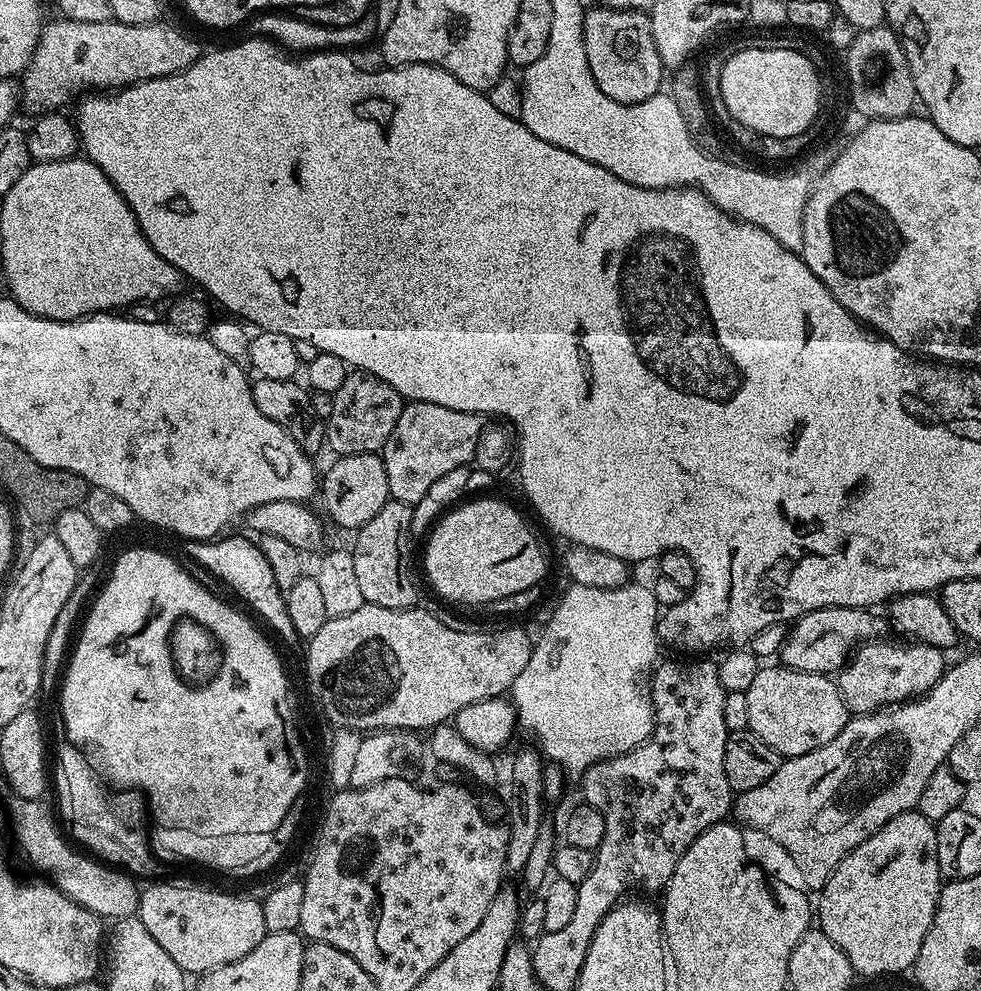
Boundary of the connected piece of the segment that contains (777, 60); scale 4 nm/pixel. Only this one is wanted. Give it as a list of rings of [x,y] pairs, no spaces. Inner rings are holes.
[[[791,46],[742,50],[725,64],[721,76],[722,98],[729,114],[751,130],[786,139],[809,131],[820,110],[822,76],[815,66]]]

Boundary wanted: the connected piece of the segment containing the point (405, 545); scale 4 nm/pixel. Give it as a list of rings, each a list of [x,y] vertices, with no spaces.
[[[389,499],[386,506],[382,506],[382,510],[378,510],[378,514],[374,514],[374,518],[370,518],[370,522],[366,522],[366,526],[362,526],[355,533],[356,541],[350,544],[350,551],[354,558],[354,571],[358,578],[359,589],[362,590],[362,598],[365,604],[373,604],[374,606],[382,606],[383,608],[411,608],[417,603],[416,600],[416,580],[412,577],[412,545],[414,545],[414,539],[411,532],[411,516],[413,513],[413,505],[403,504],[397,500]]]

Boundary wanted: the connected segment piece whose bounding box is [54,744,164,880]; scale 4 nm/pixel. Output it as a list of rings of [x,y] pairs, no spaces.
[[[65,745],[59,750],[57,760],[54,760],[54,790],[56,788],[58,792],[63,821],[65,818],[70,824],[73,836],[80,838],[93,855],[123,866],[139,879],[156,880],[163,877],[160,875],[164,868],[152,855],[148,844],[150,834],[146,832],[148,812],[145,801],[132,790],[112,792],[100,781],[89,760],[81,753],[83,751],[75,745]]]

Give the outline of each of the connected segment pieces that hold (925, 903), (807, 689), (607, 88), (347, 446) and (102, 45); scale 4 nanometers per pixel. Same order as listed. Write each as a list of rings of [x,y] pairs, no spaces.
[[[920,810],[903,812],[882,830],[866,838],[830,874],[824,887],[819,889],[818,928],[846,954],[852,965],[865,970],[876,970],[881,975],[907,973],[922,950],[922,942],[930,930],[930,922],[936,913],[936,903],[940,897],[942,877],[938,866],[938,842],[936,825],[920,813]]]
[[[761,667],[746,692],[750,731],[784,758],[801,756],[834,742],[850,719],[848,707],[836,687],[835,679],[822,672],[775,667]]]
[[[597,6],[585,11],[583,44],[596,85],[622,105],[636,105],[659,93],[664,67],[654,46],[652,19],[647,13]]]
[[[349,370],[346,382],[337,392],[332,393],[334,411],[326,421],[326,444],[336,451],[337,457],[350,454],[383,453],[390,434],[394,434],[394,426],[398,426],[398,418],[405,406],[405,399],[382,378],[369,372]]]
[[[56,18],[53,24],[45,23],[41,27],[40,41],[36,43],[36,48],[28,60],[28,67],[22,73],[24,81],[19,81],[18,92],[23,103],[25,100],[30,107],[40,108],[36,110],[60,110],[67,100],[75,101],[89,90],[119,90],[143,80],[153,80],[181,72],[190,67],[201,55],[202,48],[172,24],[121,24],[113,19],[106,22],[74,22]]]

